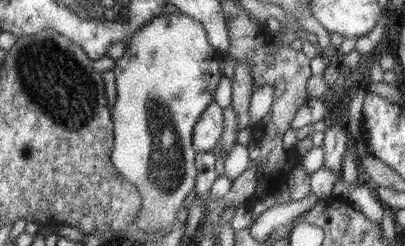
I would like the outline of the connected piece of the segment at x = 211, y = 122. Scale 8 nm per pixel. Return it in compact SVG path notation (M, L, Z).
M212 102L194 128L194 147L200 152L210 152L222 134L222 108Z

